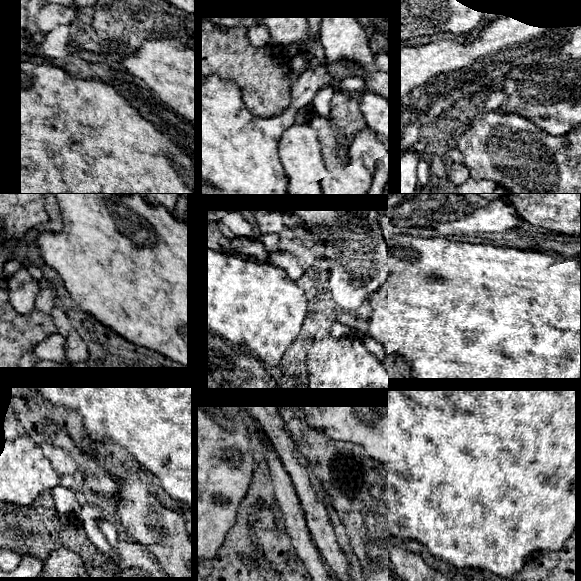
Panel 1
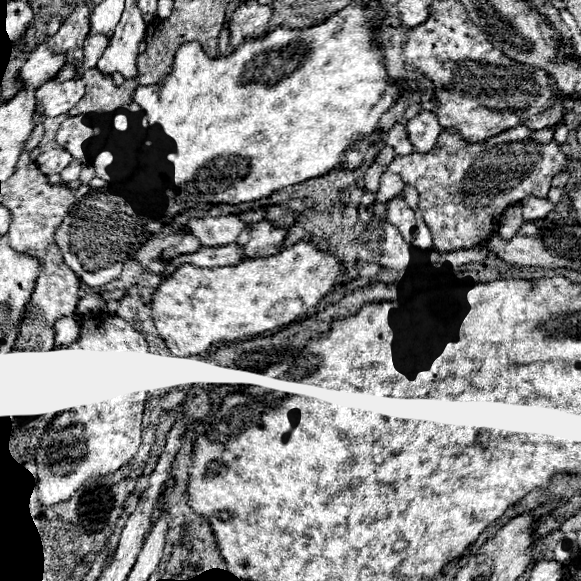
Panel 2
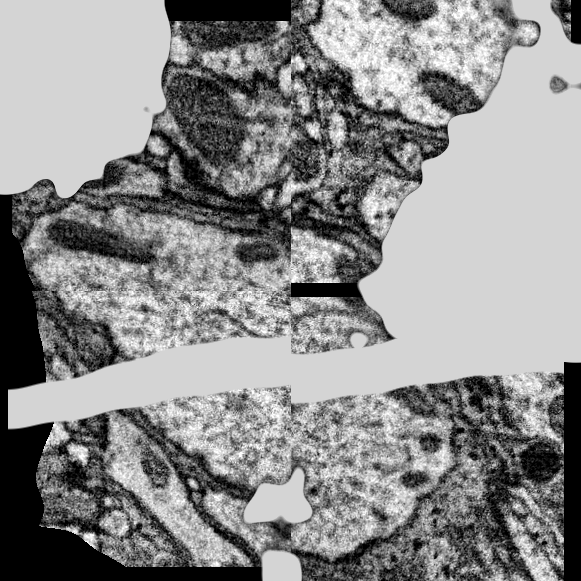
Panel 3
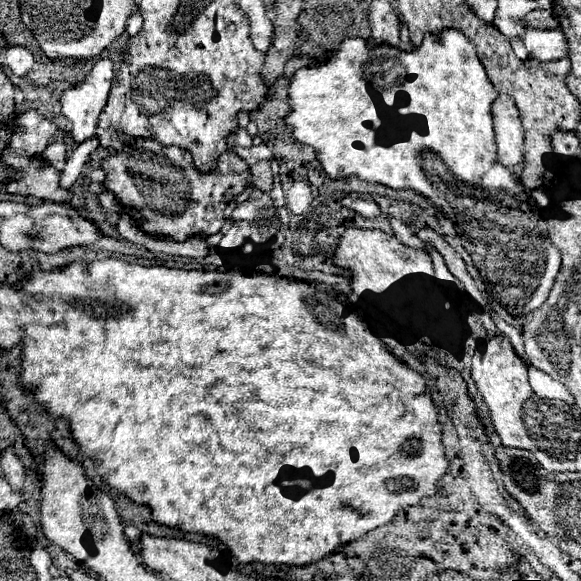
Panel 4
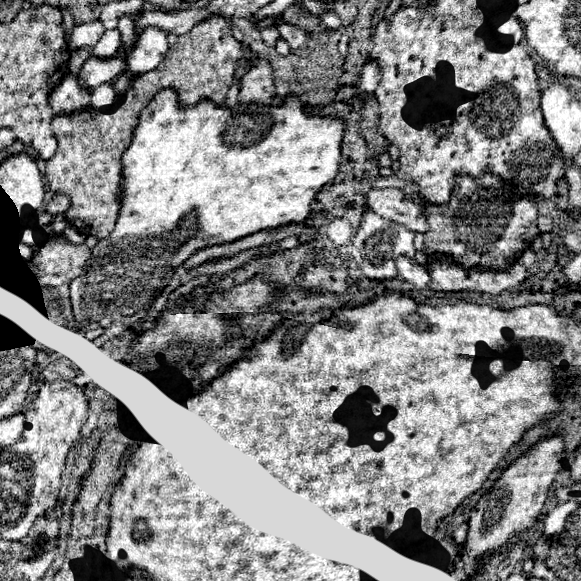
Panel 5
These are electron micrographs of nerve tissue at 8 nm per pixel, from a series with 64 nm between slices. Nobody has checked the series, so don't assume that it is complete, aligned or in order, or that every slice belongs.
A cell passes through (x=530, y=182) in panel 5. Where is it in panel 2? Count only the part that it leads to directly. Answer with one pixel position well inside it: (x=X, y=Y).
(x=479, y=94)

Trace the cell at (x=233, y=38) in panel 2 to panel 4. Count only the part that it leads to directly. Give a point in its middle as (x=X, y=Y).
(x=384, y=24)

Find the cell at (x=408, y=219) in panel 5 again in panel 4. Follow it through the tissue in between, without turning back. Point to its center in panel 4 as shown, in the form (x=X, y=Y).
(x=263, y=178)

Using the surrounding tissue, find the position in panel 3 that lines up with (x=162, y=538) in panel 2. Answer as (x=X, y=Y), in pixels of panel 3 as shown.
(x=466, y=494)

